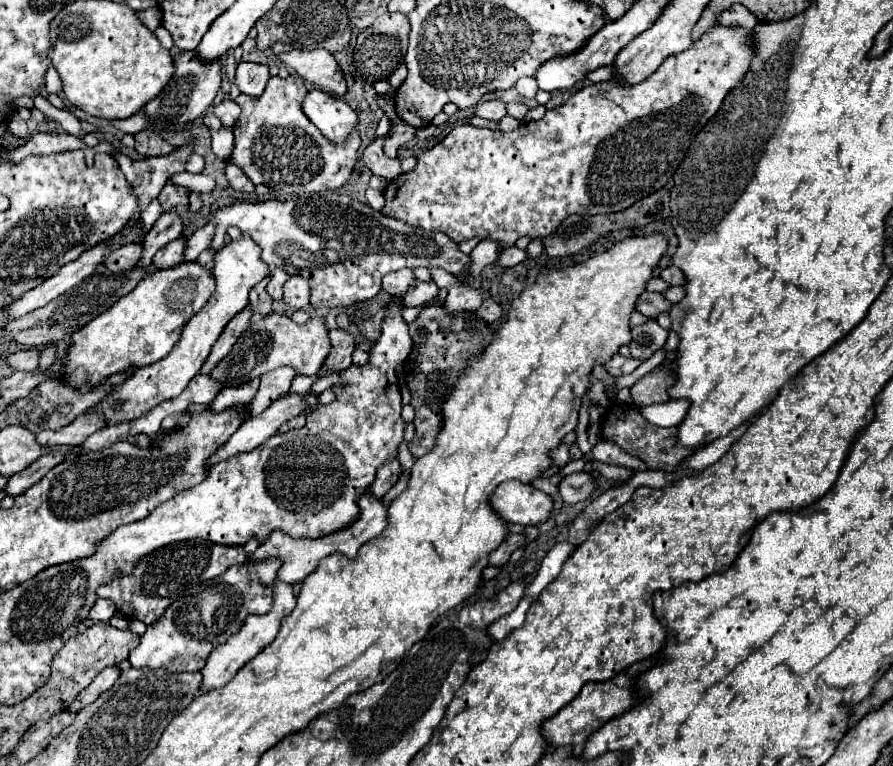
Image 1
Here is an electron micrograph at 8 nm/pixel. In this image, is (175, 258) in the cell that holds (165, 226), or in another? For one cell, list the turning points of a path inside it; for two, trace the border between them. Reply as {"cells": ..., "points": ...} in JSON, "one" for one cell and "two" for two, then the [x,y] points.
{"cells":"two","points":[[151,265],[152,258],[160,251],[160,248],[164,248],[170,242],[182,238]]}

